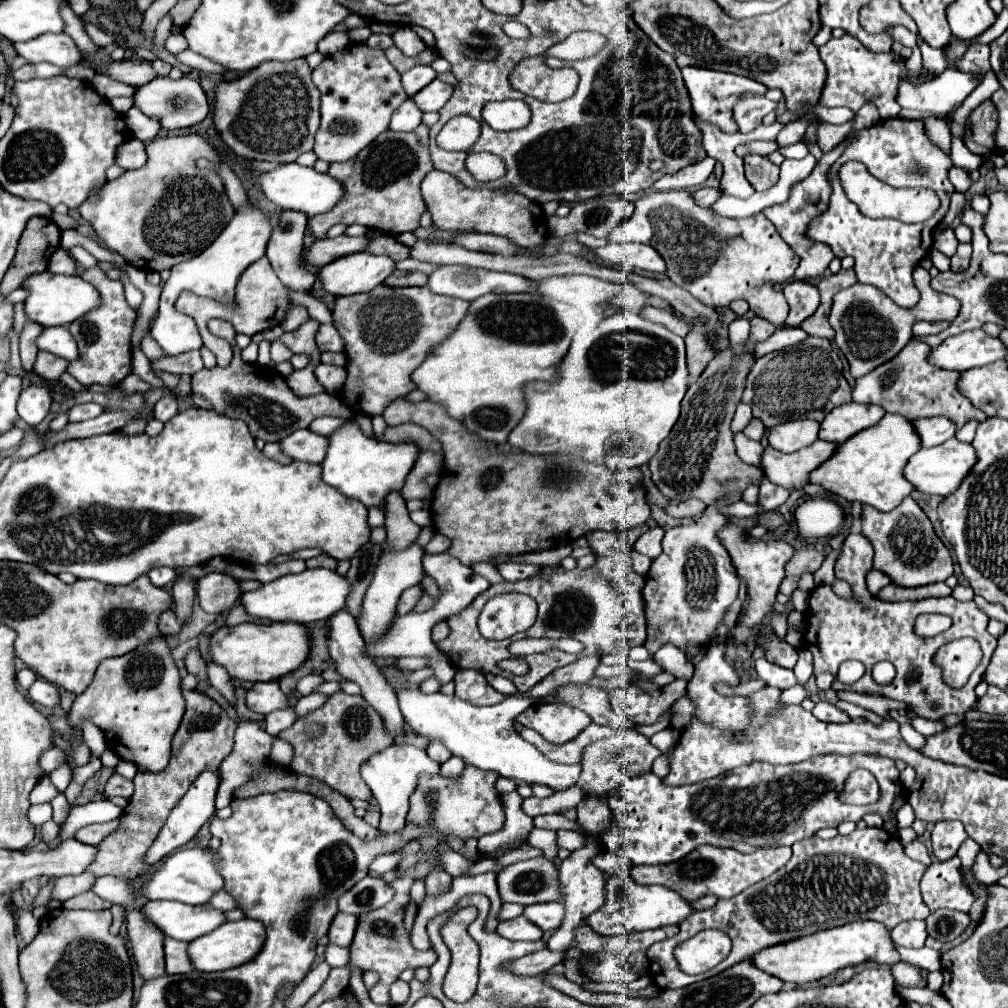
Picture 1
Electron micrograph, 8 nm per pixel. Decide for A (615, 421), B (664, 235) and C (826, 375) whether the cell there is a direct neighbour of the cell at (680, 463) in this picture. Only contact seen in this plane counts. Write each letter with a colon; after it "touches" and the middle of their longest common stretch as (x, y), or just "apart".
A: touches (674, 422)
B: touches (766, 320)
C: touches (746, 378)

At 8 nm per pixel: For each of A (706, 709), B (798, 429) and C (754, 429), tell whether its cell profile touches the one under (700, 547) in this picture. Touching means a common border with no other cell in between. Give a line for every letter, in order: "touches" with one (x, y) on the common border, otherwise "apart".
A: touches (715, 636)
B: apart
C: apart

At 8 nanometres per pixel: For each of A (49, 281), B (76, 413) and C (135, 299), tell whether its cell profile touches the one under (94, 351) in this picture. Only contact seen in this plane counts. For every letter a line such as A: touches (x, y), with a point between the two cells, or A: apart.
A: touches (93, 307)
B: apart
C: touches (125, 297)

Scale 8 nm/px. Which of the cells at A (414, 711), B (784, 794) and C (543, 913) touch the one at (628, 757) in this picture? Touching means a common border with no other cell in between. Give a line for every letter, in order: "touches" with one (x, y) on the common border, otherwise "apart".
A: touches (580, 773)
B: touches (623, 783)
C: apart

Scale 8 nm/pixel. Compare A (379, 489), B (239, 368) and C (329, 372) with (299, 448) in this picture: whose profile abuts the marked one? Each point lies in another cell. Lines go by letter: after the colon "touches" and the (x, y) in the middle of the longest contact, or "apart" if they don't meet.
A: touches (325, 451)
B: touches (292, 432)
C: apart

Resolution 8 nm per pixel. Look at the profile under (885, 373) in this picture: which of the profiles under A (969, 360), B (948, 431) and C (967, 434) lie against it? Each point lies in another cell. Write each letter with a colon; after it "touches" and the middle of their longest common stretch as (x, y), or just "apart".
A: touches (938, 366)
B: touches (938, 415)
C: touches (969, 421)

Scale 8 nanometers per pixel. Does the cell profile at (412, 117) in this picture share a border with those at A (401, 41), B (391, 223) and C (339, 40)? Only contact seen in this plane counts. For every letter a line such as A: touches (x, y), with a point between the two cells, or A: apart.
A: apart
B: touches (401, 131)
C: apart

